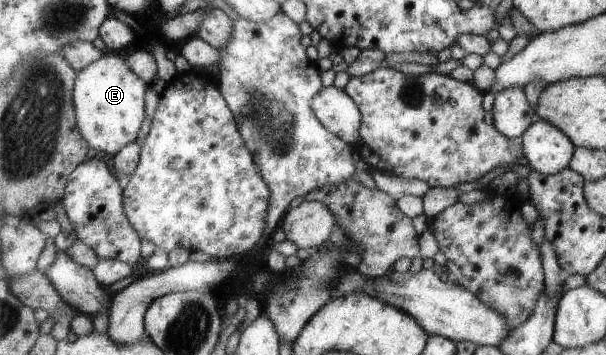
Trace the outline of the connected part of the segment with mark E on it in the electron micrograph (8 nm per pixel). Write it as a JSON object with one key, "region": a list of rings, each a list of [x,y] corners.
{"region":[[[105,51],[93,64],[78,71],[74,105],[79,128],[97,154],[112,159],[124,146],[137,140],[146,115],[146,94],[151,88],[126,59],[126,52]]]}

